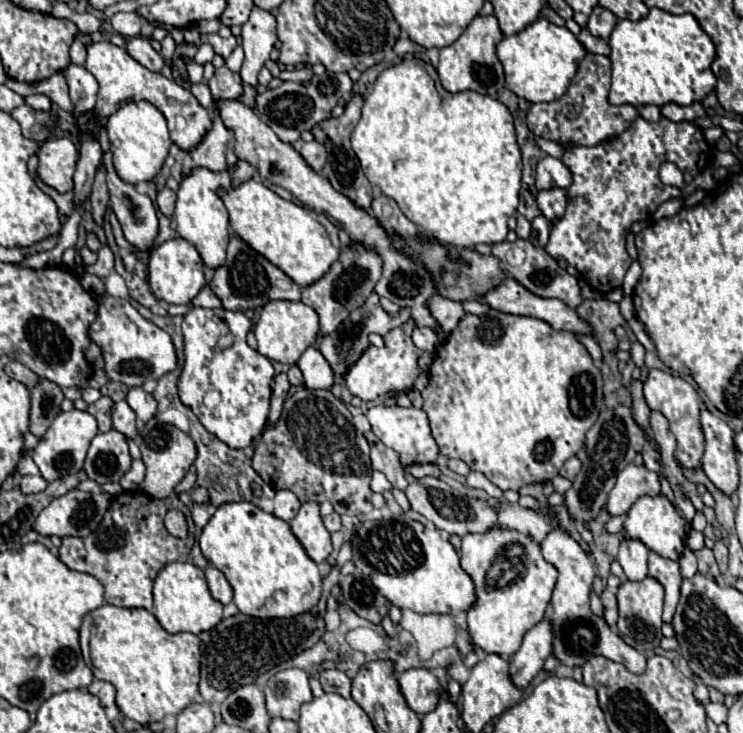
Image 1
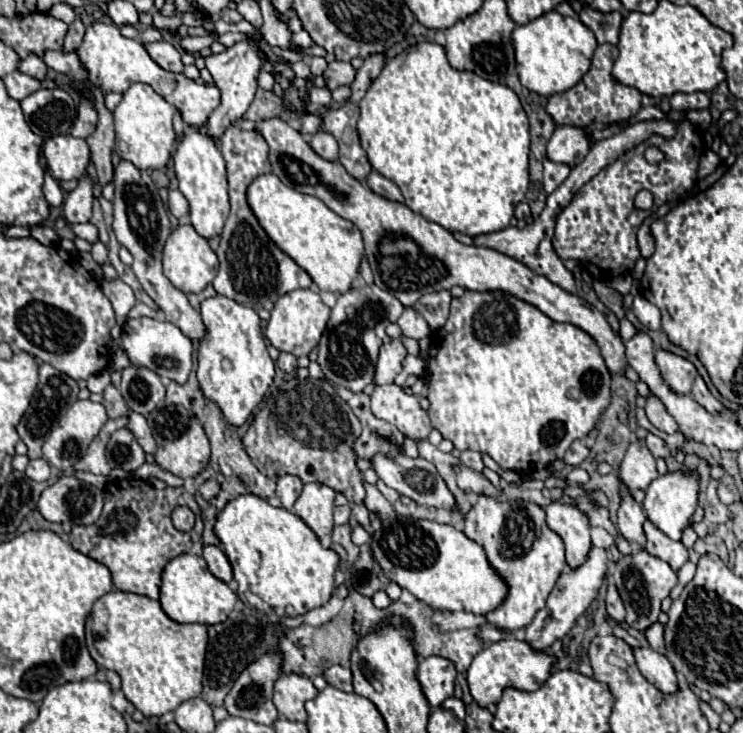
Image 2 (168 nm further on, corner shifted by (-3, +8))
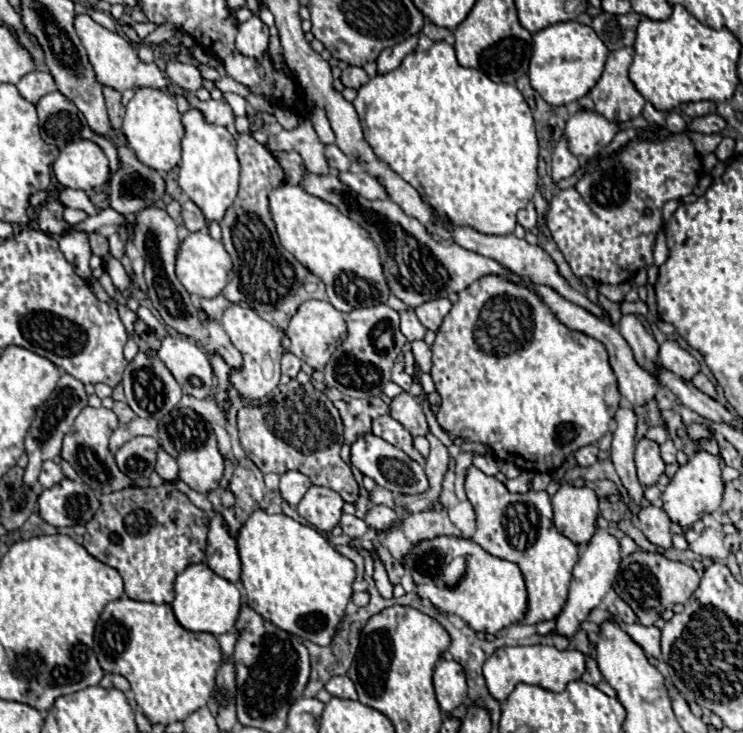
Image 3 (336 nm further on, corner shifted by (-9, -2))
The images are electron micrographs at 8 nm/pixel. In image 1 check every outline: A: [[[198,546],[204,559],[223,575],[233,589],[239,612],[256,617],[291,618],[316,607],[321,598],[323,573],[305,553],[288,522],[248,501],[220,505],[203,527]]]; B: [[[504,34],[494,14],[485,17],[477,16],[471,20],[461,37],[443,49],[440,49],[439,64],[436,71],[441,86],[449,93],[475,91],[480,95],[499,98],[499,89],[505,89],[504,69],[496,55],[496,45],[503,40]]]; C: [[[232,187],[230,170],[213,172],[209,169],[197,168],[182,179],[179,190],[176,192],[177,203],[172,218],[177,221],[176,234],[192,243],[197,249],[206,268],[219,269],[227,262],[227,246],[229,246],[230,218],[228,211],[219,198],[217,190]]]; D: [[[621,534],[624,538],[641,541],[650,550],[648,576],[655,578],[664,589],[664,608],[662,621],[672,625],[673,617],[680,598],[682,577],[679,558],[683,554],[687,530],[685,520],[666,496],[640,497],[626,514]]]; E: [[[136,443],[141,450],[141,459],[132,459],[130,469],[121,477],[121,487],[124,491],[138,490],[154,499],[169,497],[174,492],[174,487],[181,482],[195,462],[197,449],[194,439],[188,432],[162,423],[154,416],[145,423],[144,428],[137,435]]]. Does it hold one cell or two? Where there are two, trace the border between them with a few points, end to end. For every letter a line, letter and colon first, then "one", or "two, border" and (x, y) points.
A: one
B: one
C: one
D: two, border (650, 552), (653, 551), (663, 557), (677, 561)
E: two, border (141, 458), (145, 471), (144, 477), (137, 486), (138, 489)

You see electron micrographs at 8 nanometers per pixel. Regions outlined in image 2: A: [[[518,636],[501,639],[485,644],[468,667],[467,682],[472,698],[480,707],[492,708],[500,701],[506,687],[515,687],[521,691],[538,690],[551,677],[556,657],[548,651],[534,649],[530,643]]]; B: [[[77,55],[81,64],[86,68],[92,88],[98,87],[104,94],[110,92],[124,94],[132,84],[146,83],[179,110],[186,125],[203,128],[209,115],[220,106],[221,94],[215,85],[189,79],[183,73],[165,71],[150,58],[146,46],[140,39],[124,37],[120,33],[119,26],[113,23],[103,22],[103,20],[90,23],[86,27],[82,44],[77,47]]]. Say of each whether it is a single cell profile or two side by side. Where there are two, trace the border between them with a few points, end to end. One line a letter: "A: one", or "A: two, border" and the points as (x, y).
A: one
B: one

